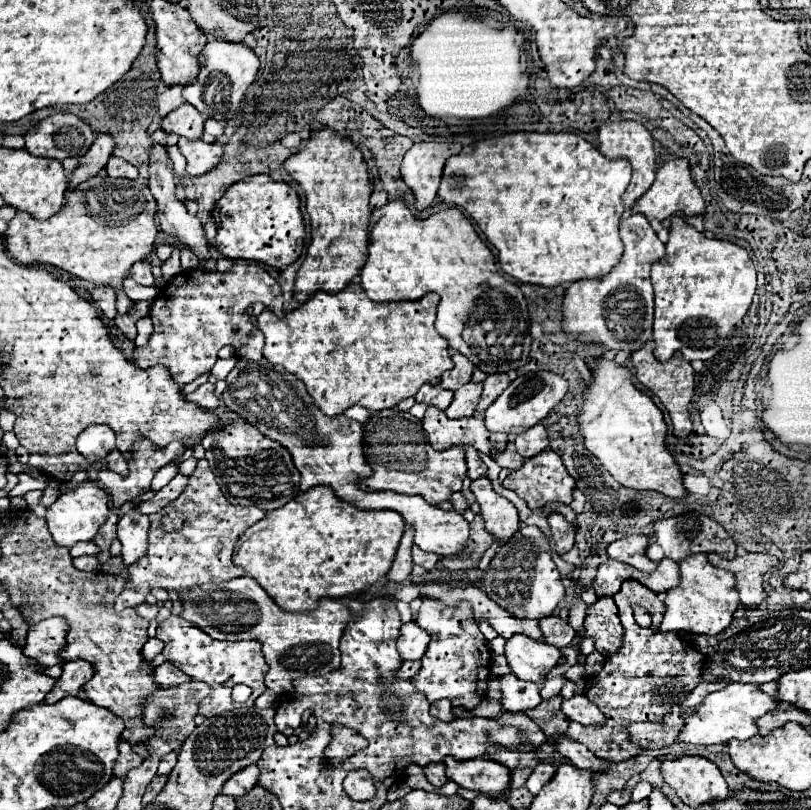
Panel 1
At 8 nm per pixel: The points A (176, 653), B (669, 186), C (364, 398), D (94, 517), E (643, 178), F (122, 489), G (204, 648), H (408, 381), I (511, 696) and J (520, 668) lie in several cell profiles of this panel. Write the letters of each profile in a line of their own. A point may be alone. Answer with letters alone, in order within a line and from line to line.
A G
B
C H
D
E
F
I
J

